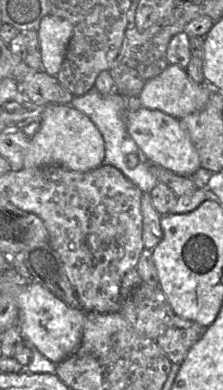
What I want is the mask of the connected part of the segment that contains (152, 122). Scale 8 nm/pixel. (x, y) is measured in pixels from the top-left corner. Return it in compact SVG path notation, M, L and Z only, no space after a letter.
M142 107L137 111L127 112L125 121L128 133L135 141L140 153L151 164L188 177L201 167L199 155L179 119L160 110Z

